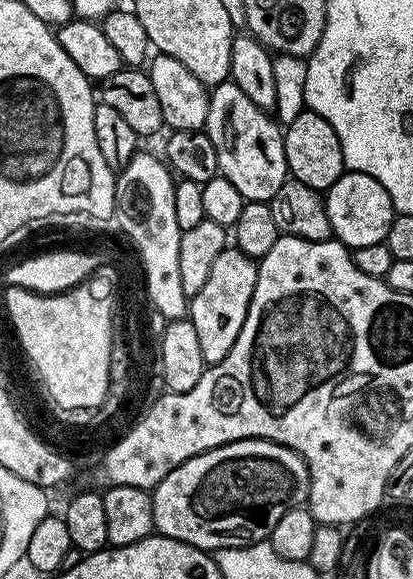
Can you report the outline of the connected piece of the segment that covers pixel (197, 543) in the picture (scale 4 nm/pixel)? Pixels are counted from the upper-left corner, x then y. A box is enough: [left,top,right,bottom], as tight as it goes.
[151,439,309,553]

